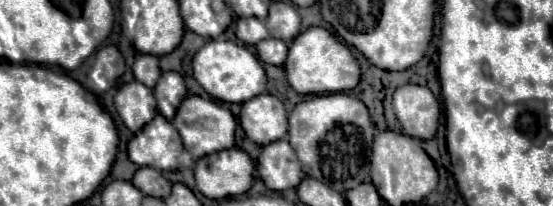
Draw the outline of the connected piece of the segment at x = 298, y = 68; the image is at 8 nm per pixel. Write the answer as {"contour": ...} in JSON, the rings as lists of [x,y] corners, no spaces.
{"contour":[[[308,28],[288,44],[288,58],[284,64],[290,86],[300,94],[344,92],[360,82],[360,66],[348,47],[324,28]]]}

